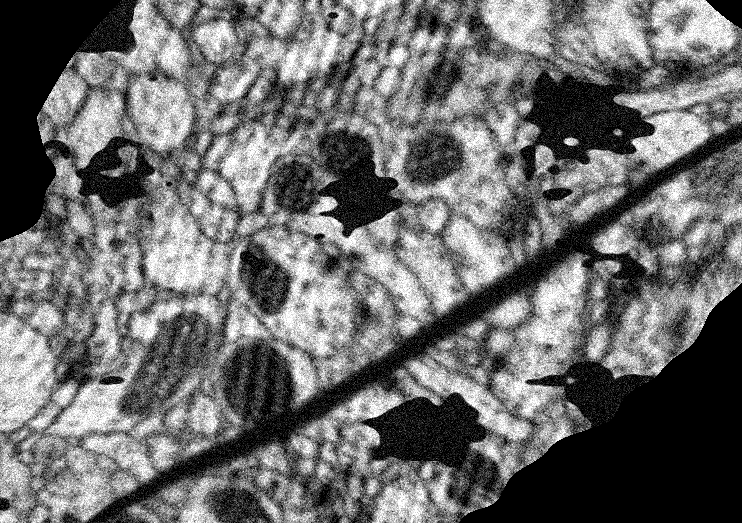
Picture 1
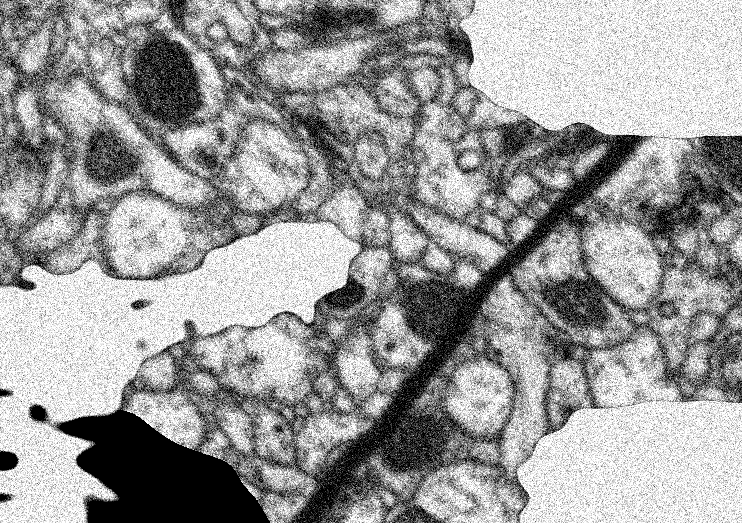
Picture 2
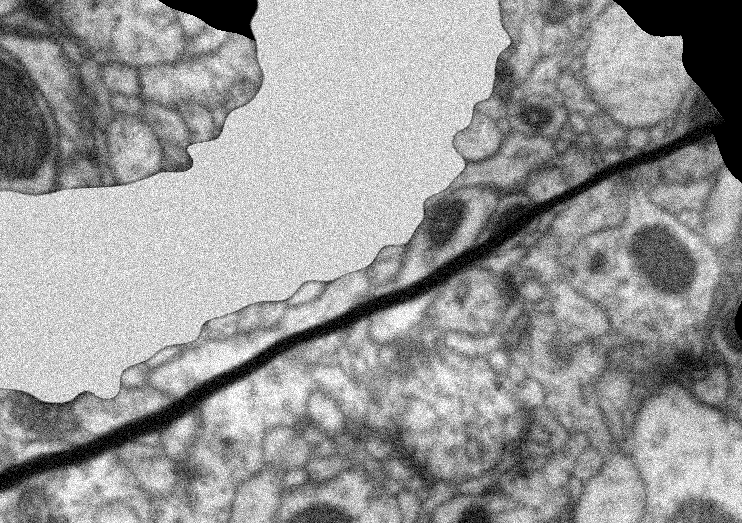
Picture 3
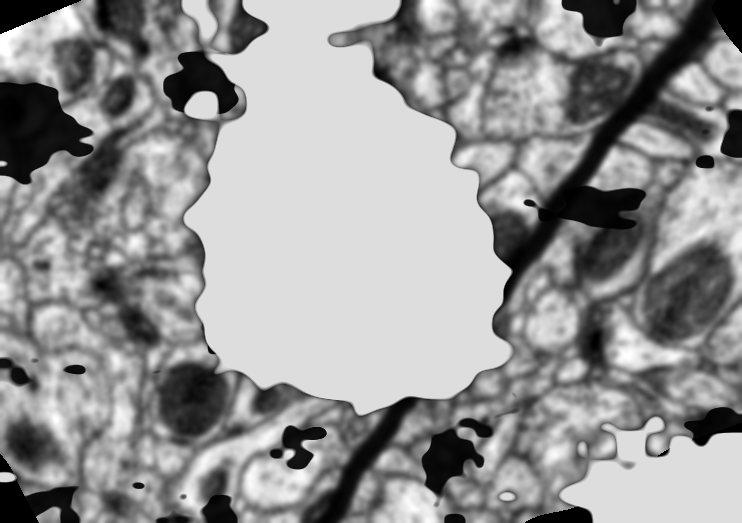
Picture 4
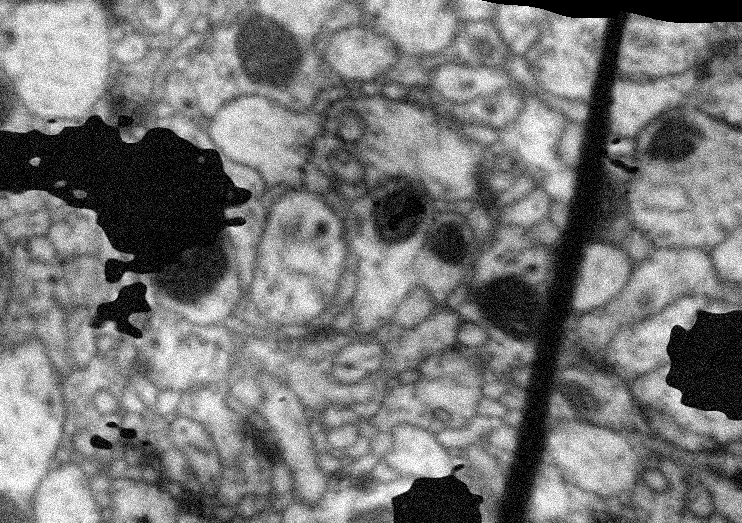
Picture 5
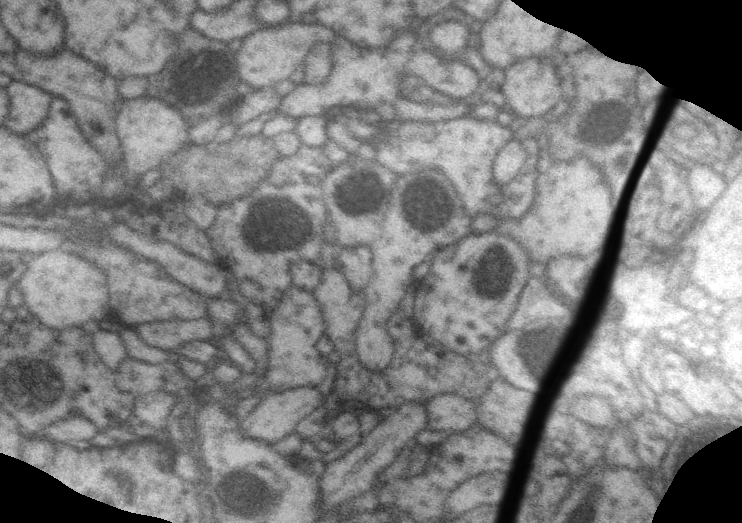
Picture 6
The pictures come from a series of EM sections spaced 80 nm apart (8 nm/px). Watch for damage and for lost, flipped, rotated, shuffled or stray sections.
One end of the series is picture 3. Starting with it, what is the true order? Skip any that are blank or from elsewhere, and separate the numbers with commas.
3, 4, 2, 5, 6, 1

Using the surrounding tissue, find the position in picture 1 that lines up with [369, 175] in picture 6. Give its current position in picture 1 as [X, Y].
[332, 147]

